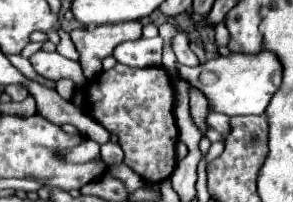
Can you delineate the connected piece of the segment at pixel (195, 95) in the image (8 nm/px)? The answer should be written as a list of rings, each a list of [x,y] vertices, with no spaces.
[[[194,86],[188,88],[188,94],[190,94],[190,112],[192,112],[192,118],[194,118],[196,126],[198,126],[202,132],[206,132],[206,112],[210,110],[210,108],[208,108],[208,100],[206,100],[206,96],[204,96],[198,88],[194,88]]]

